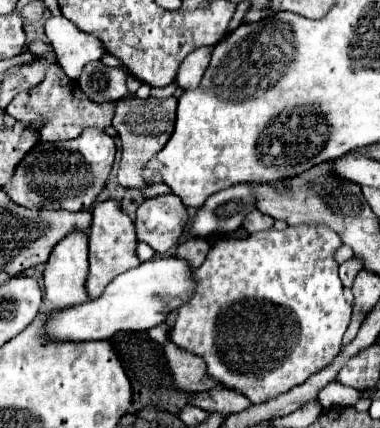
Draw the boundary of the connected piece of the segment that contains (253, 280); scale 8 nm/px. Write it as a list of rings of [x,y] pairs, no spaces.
[[[299,226],[285,230],[265,230],[247,238],[223,238],[213,244],[205,262],[193,270],[195,294],[179,306],[169,340],[197,354],[207,364],[207,376],[229,390],[261,404],[315,374],[341,350],[343,334],[351,320],[351,304],[343,298],[343,284],[337,276],[333,252],[341,246],[329,228]]]

